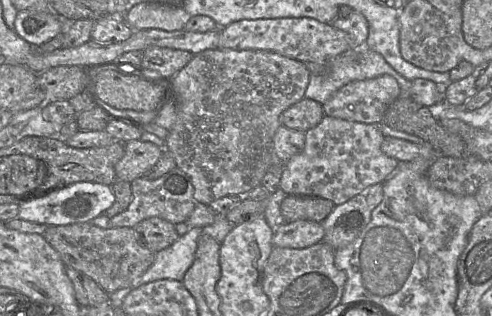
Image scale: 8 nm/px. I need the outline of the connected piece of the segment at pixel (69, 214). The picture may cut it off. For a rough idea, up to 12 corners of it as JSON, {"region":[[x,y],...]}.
{"region":[[79,182],[23,201],[18,218],[84,223],[114,202],[111,186]]}

